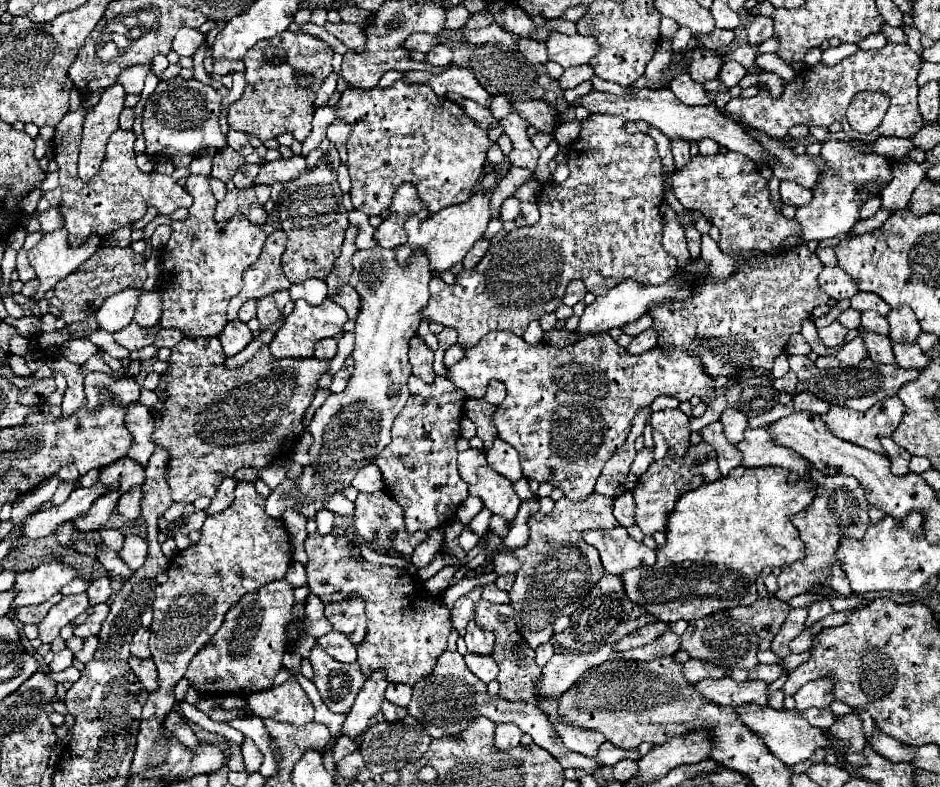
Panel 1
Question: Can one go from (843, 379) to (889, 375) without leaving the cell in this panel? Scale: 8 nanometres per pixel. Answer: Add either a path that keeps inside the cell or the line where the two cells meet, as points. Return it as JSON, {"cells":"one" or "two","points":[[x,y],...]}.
{"cells":"one","points":[[866,383]]}

